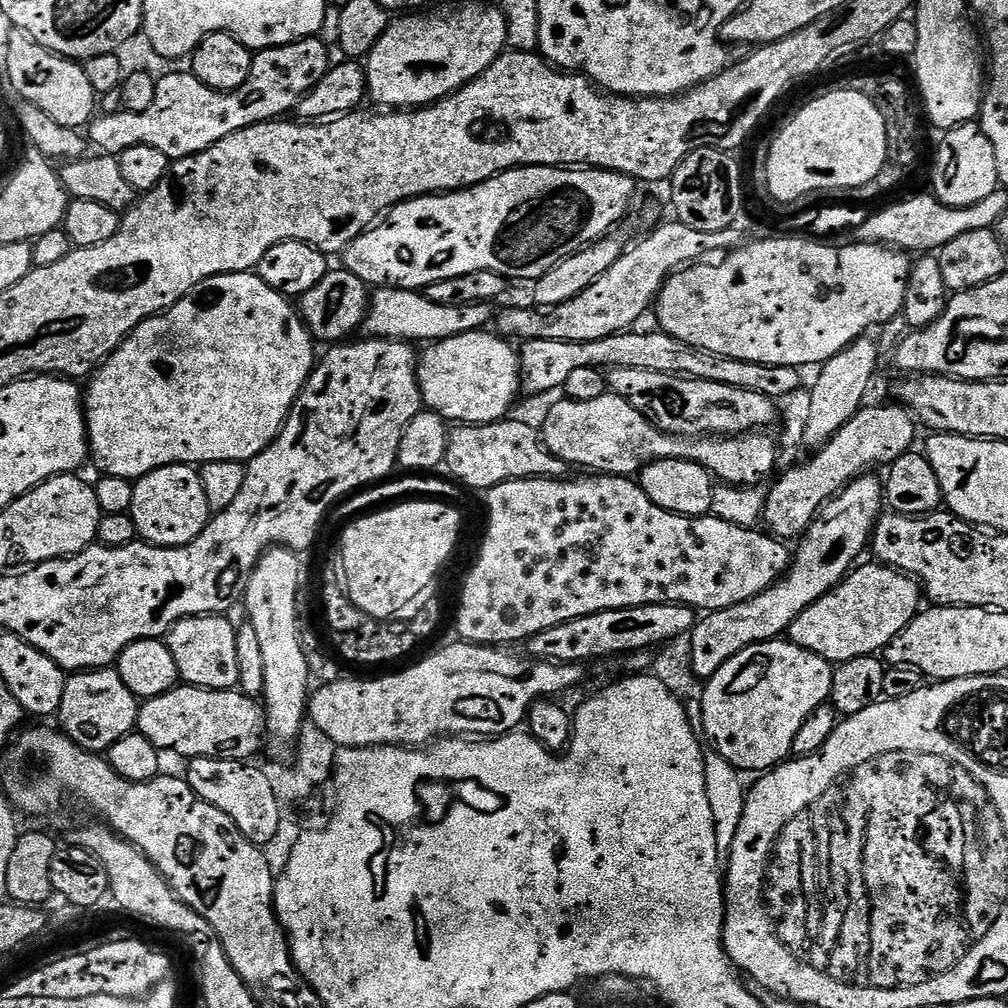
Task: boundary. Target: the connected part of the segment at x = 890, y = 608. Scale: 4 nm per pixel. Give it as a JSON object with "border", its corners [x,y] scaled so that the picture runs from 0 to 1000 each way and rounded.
{"border":[[[864,559],[846,563],[828,583],[798,603],[783,620],[781,634],[819,653],[826,661],[880,643],[882,637],[914,606],[915,584],[900,567],[891,567],[880,560]]]}

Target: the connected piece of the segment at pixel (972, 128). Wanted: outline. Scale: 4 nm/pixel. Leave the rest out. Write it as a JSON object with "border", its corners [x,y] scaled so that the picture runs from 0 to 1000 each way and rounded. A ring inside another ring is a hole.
{"border":[[[971,122],[952,123],[936,132],[925,159],[925,187],[930,198],[943,206],[966,204],[993,186],[986,151]]]}

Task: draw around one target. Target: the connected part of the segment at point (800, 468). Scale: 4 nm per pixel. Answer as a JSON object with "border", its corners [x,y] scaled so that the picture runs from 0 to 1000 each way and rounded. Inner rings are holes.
{"border":[[[884,400],[873,401],[870,405],[854,404],[824,437],[805,449],[803,456],[788,461],[771,474],[770,481],[761,485],[758,494],[756,524],[761,531],[778,538],[789,537],[806,521],[813,505],[844,476],[868,465],[865,464],[868,460],[880,462],[903,447],[908,441],[905,439],[909,437],[910,418],[900,405]]]}

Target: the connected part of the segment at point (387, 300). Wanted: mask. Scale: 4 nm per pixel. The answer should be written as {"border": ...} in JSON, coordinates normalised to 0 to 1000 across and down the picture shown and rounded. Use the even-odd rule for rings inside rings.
{"border":[[[373,286],[365,300],[365,314],[359,322],[366,334],[378,337],[400,337],[402,339],[432,339],[450,335],[454,331],[475,329],[488,313],[489,303],[480,302],[436,302],[427,300],[420,289],[408,286]]]}

